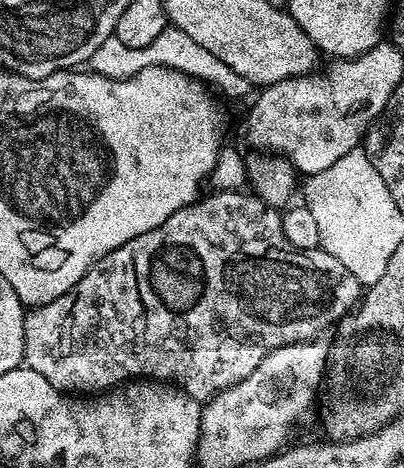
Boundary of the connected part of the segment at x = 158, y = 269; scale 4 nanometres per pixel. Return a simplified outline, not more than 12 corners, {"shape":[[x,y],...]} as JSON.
{"shape":[[206,194],[25,316],[62,393],[198,401],[362,298]]}

